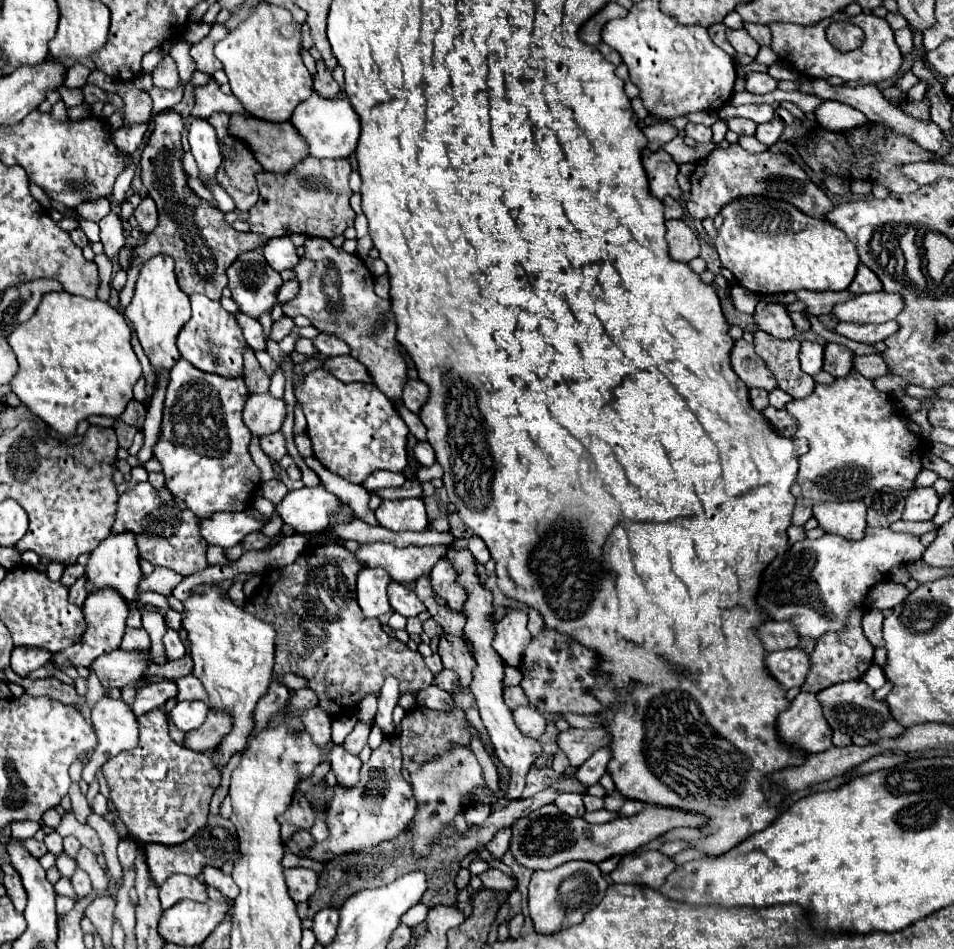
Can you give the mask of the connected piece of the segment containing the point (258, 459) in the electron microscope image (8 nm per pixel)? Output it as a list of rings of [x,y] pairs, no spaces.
[[[252,436],[252,442],[250,442],[250,456],[254,460],[254,464],[260,468],[260,474],[262,474],[262,482],[268,482],[274,478],[274,468],[272,468],[272,462],[270,458],[266,458],[260,450],[260,442],[258,438]]]

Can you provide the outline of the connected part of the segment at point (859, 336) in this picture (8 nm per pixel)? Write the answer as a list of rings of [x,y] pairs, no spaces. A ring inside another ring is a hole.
[[[890,320],[884,324],[858,324],[858,322],[838,322],[838,326],[834,328],[840,336],[846,336],[850,340],[856,342],[864,342],[864,344],[876,344],[886,340],[888,336],[892,336],[898,330],[898,322]]]

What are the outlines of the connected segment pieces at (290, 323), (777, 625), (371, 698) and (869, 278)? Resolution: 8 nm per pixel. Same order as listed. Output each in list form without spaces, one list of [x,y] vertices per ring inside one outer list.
[[[282,316],[278,322],[274,322],[272,332],[270,332],[270,338],[274,342],[280,342],[284,336],[288,336],[292,332],[292,328],[294,328],[294,320],[290,316]]]
[[[768,620],[766,624],[762,624],[758,628],[758,634],[762,638],[762,644],[764,644],[766,652],[794,648],[800,642],[800,636],[798,636],[796,628],[790,622],[774,622],[774,620]]]
[[[368,695],[360,701],[359,708],[356,709],[355,716],[358,721],[373,725],[374,717],[377,712],[378,698],[374,695]]]
[[[858,266],[858,274],[852,280],[852,284],[848,286],[850,292],[854,294],[864,294],[864,292],[880,292],[882,290],[882,282],[878,280],[878,276],[868,268],[868,266]]]

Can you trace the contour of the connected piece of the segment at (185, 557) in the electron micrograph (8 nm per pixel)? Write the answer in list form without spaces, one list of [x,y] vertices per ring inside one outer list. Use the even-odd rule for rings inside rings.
[[[144,482],[144,484],[136,484],[132,490],[120,496],[112,534],[120,534],[120,532],[136,534],[140,556],[144,560],[148,560],[152,566],[172,568],[182,576],[190,576],[208,566],[206,562],[208,544],[204,542],[204,538],[200,538],[196,522],[198,518],[184,506],[184,502],[170,498],[168,490],[164,488],[156,490],[148,482]]]

